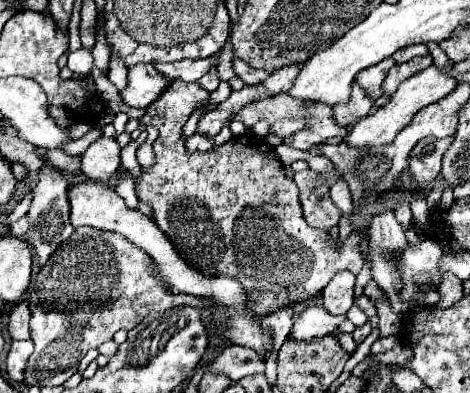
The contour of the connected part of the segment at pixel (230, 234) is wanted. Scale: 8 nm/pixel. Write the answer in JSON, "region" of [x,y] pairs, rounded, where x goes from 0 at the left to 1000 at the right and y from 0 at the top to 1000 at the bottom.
{"region":[[[368,204],[351,224],[351,239],[343,239],[343,249],[334,249],[334,260],[326,260],[300,300],[304,316],[338,326],[338,351],[326,361],[326,387],[334,397],[330,422],[304,438],[300,458],[291,463],[291,499],[326,529],[326,560],[360,601],[385,656],[440,697],[462,692],[504,707],[526,743],[530,784],[555,804],[619,768],[640,768],[657,753],[670,753],[726,687],[743,687],[760,702],[772,682],[772,651],[760,626],[777,590],[747,590],[730,631],[717,636],[713,611],[704,611],[696,590],[662,580],[645,560],[632,468],[606,453],[585,377],[568,372],[564,356],[521,341],[491,351],[474,372],[445,387],[394,387],[389,316],[423,270],[423,260],[440,249],[445,234],[432,229],[419,209],[398,214],[385,204]]]}

